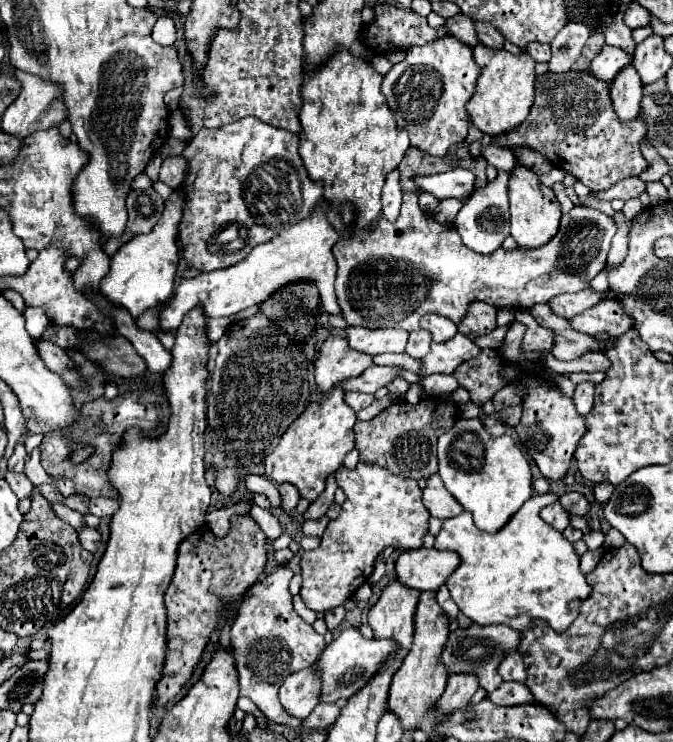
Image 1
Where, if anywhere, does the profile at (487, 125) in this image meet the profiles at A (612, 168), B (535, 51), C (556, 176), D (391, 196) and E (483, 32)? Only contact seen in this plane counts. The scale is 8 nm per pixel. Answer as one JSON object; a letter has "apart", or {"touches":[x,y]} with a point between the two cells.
{"A":{"touches":[528,112]},"B":{"touches":[530,56]},"C":"apart","D":"apart","E":{"touches":[489,47]}}

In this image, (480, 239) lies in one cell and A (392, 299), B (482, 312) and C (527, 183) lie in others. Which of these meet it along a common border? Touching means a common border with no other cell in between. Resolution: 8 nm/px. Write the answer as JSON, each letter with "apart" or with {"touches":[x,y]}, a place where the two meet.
{"A":{"touches":[470,247]},"B":"apart","C":{"touches":[507,203]}}

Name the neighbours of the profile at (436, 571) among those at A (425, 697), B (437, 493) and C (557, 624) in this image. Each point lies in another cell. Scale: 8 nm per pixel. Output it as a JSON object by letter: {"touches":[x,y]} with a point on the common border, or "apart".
{"A":{"touches":[427,590]},"B":"apart","C":{"touches":[457,556]}}

